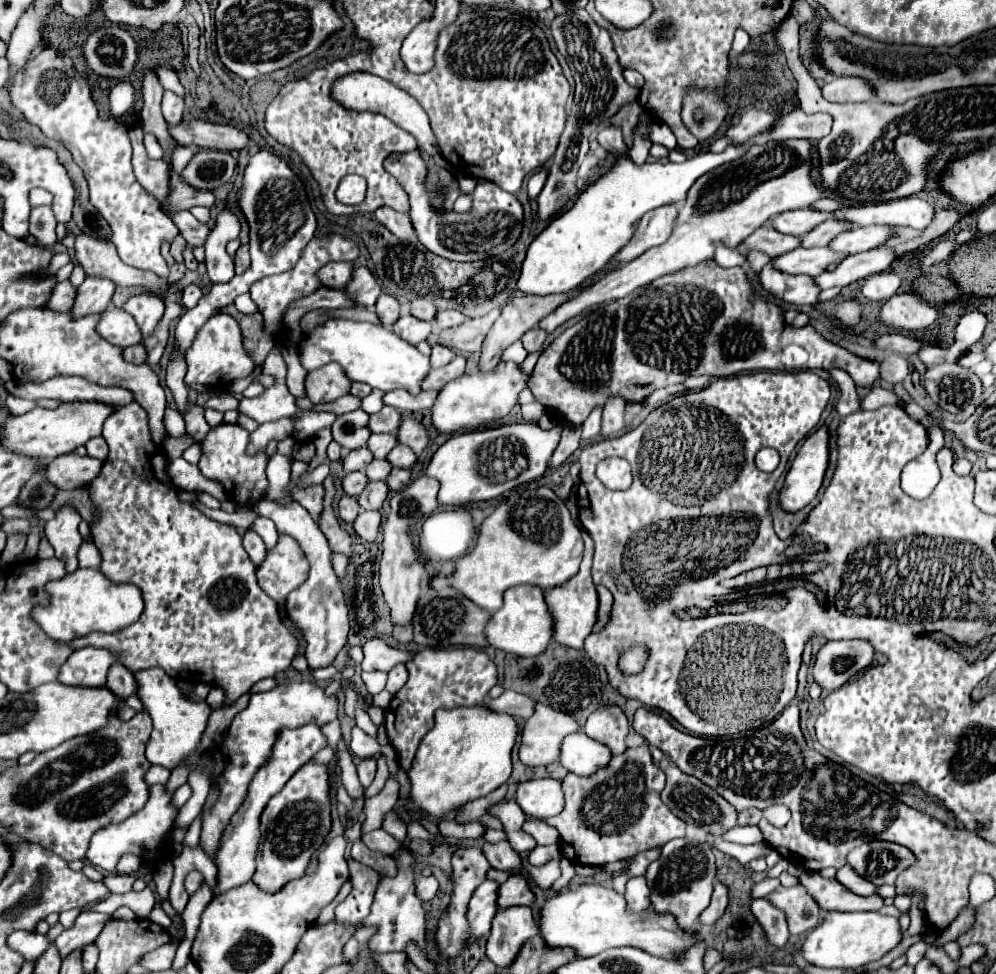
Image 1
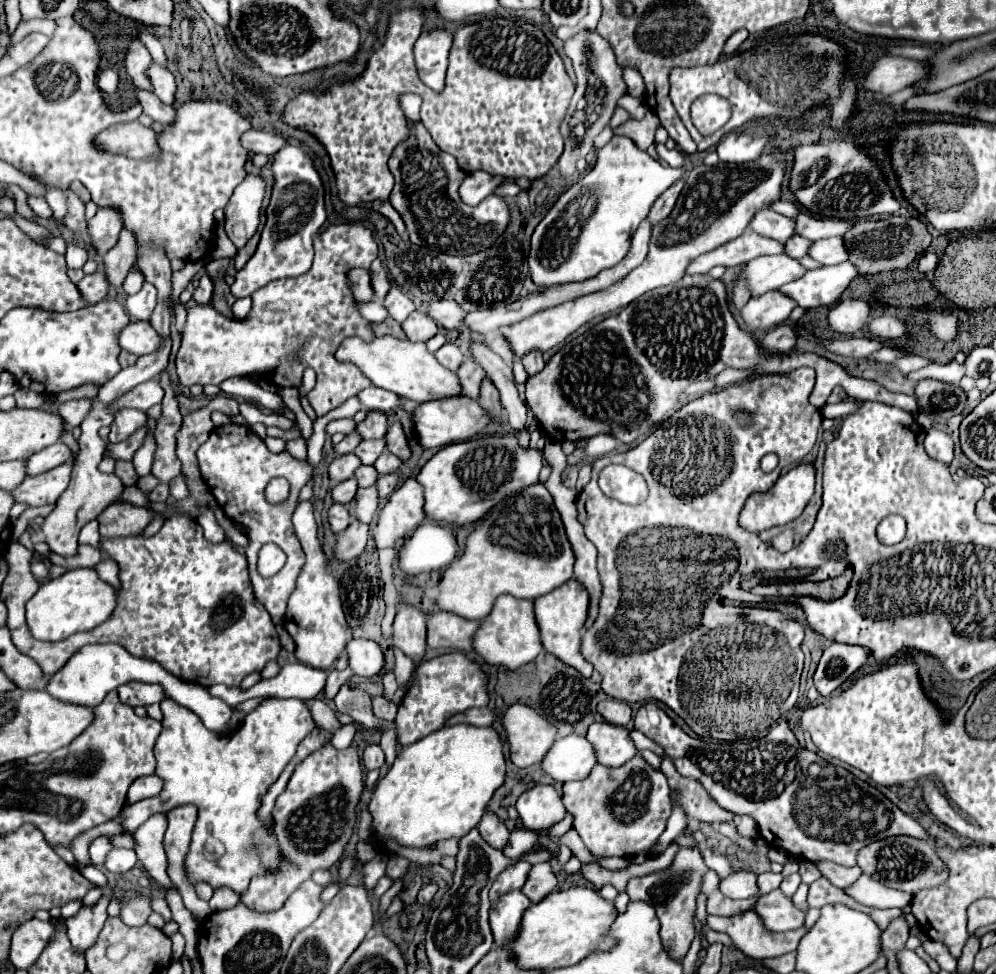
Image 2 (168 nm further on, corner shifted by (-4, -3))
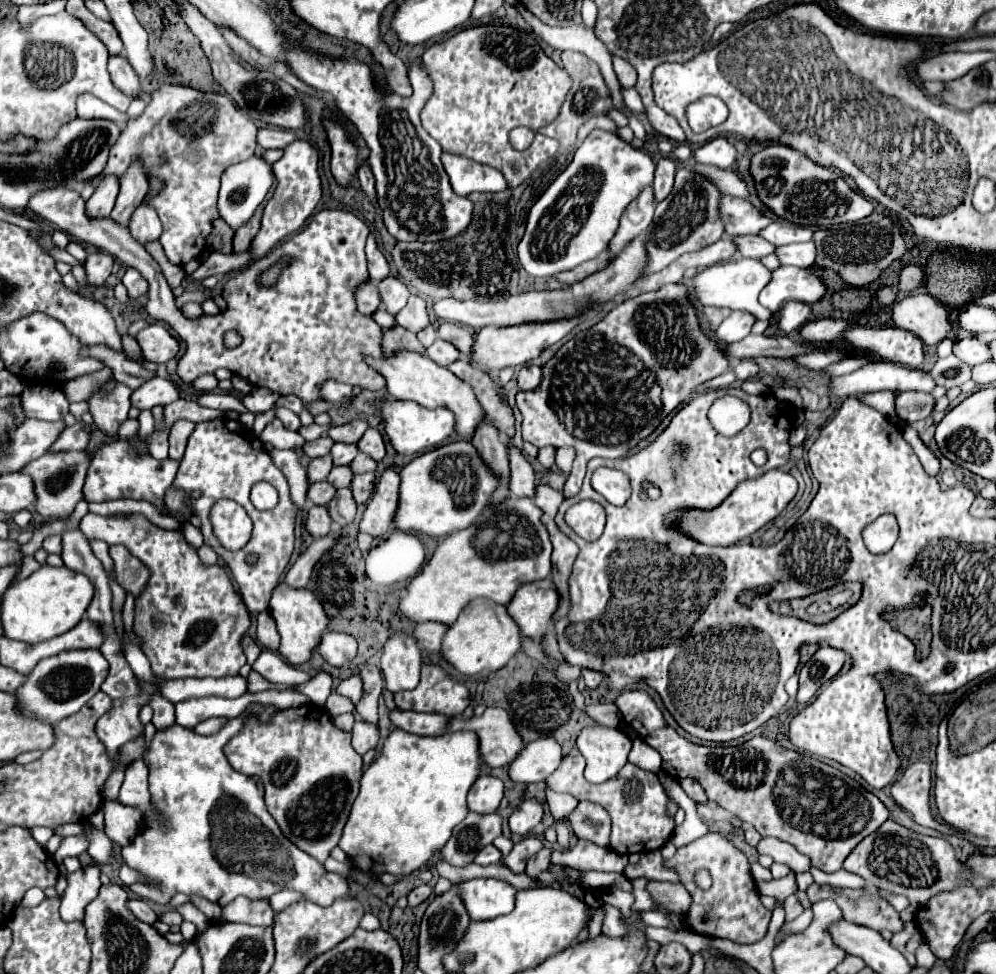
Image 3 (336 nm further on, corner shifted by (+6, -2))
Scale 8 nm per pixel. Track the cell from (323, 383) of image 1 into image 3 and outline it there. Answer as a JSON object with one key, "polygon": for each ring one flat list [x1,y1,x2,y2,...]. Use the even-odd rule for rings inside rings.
{"polygon":[[68,187,42,189,30,197,28,209,32,209,36,215,44,217,46,221,58,225,60,231,66,231,74,239,96,245,100,249,104,247,106,251,116,255,120,261,128,263,130,267,134,267,142,273,142,277,150,283,146,311,150,313,152,319,168,323,178,333,178,337,186,343,186,353,178,359,178,367,176,367,176,373,184,383,192,383,196,377,200,377,204,373,214,373,218,367,224,367,224,369,230,369,234,375,248,379,252,385,268,387,270,391,274,391,278,395,300,397,304,401,306,409,310,409,310,405,314,401,322,401,320,389,330,379,348,383,352,387,362,387,364,391,380,391,384,387,382,375,378,375,376,371,370,371,370,367,366,367,362,363,362,355,382,357,382,351,380,351,382,327,378,323,374,323,372,317,362,315,356,309,356,301,354,301,356,285,368,279,364,245,366,245,366,239,370,233,366,223,360,221,354,213,328,211,328,209,316,213,312,217,312,221,300,233,290,237,286,243,278,245,274,251,270,251,270,255,266,255,258,263,252,263,244,273,228,279,228,283,222,291,222,295,228,303,226,311,222,311,218,315,200,315,200,317,188,319,176,307,176,299,172,295,170,285,166,283,166,277,160,271,160,265,146,253,146,249,142,245,138,245,138,243,134,243,134,239,130,239,130,233,126,227,118,227,118,223,114,223,112,219,102,219,102,221,88,219,84,213,84,199,80,197,78,191,68,189],[282,259,286,259,286,265,280,271,276,283,270,287,260,285,260,281,258,281,260,273,268,271,274,263,280,263],[226,331,238,331,242,337,242,343,234,349,228,349,224,345]]}

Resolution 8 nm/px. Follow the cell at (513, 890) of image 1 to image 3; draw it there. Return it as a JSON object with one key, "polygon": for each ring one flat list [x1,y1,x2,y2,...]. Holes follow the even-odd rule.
{"polygon":[[550,847,540,849,540,851,528,861,528,865,526,865,526,875,528,875,528,877,536,877,536,875,540,875,542,871,546,871,548,865,550,865,550,853,552,853]]}

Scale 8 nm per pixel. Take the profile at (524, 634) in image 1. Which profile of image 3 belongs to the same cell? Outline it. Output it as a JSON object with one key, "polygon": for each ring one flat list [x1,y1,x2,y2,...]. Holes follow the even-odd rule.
{"polygon":[[474,599,444,635,442,655,464,675,476,675,480,671,502,669,520,649,522,633,516,621,510,617,506,605,492,603,490,599]]}

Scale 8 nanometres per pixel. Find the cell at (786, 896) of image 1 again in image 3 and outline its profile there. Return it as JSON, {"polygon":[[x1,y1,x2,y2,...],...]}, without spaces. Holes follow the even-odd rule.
{"polygon":[[708,833,696,839,694,843,678,849,676,859,666,861,666,865,674,867,680,873,682,885,688,889,688,893,694,899,690,911,686,913,686,925,690,931,696,931,700,935,724,937,736,943,756,943,766,935,772,911,760,903,758,891,752,887,750,865,744,853,738,851,728,839,716,833],[698,869,710,871,712,875,710,891,702,891,694,883,694,873]]}

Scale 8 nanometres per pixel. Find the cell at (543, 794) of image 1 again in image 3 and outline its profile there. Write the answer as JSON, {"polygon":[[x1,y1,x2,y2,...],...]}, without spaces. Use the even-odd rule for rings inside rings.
{"polygon":[[528,797,510,815,510,831,526,835,542,821,542,817,544,817,542,803,538,799,534,799,534,797]]}

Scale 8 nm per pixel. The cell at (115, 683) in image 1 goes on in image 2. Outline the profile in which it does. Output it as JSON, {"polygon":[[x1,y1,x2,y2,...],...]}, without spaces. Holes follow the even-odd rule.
{"polygon":[[128,682,118,688,118,696,124,704,136,708,136,706,148,706,148,704,160,704,166,700,164,688,160,684,144,684,144,682]]}

